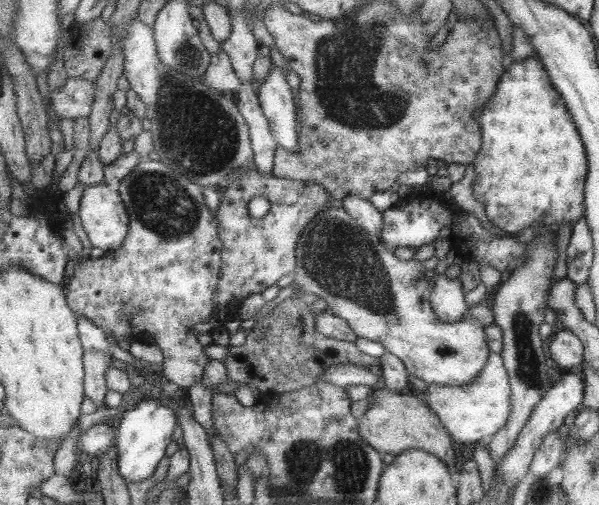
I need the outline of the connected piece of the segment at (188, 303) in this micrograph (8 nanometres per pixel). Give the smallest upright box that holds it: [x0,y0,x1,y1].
[67,160,223,388]

